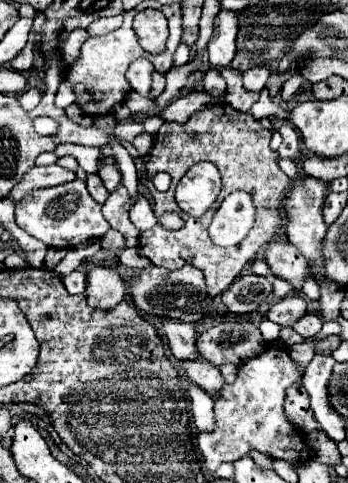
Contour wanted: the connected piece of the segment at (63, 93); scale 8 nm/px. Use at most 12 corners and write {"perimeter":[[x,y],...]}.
{"perimeter":[[66,79],[58,85],[56,105],[74,103],[74,91]]}

